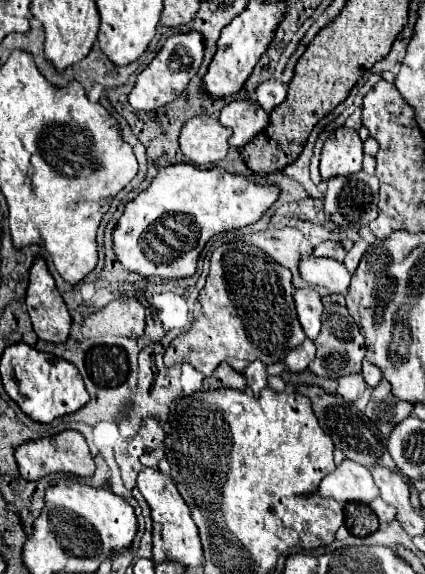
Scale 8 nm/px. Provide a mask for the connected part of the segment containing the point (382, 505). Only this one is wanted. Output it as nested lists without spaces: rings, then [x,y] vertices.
[[[382,498],[372,500],[372,502],[370,502],[370,508],[376,512],[376,516],[378,516],[378,520],[380,520],[382,524],[392,522],[392,520],[394,520],[394,516],[396,516],[396,508],[394,508],[394,506],[390,506],[390,504],[386,504]]]

